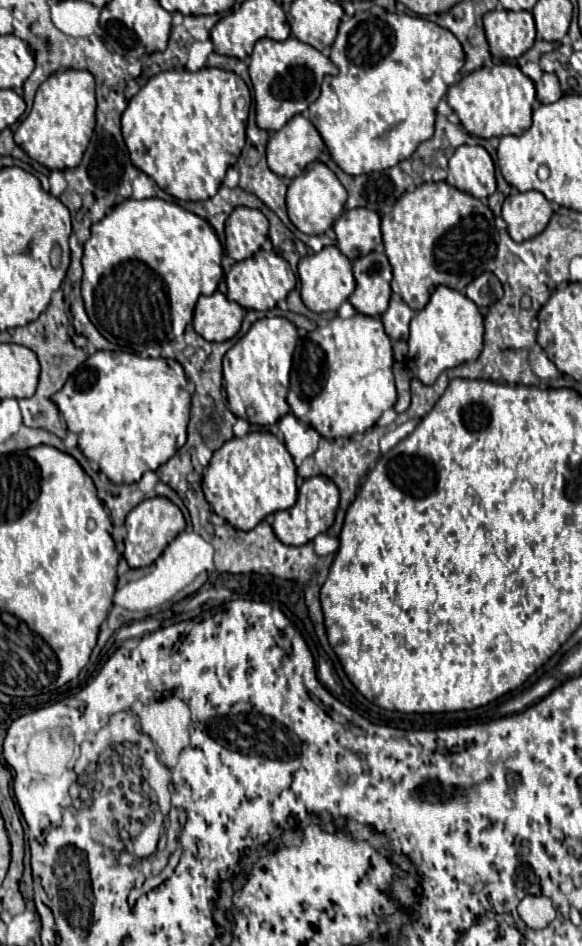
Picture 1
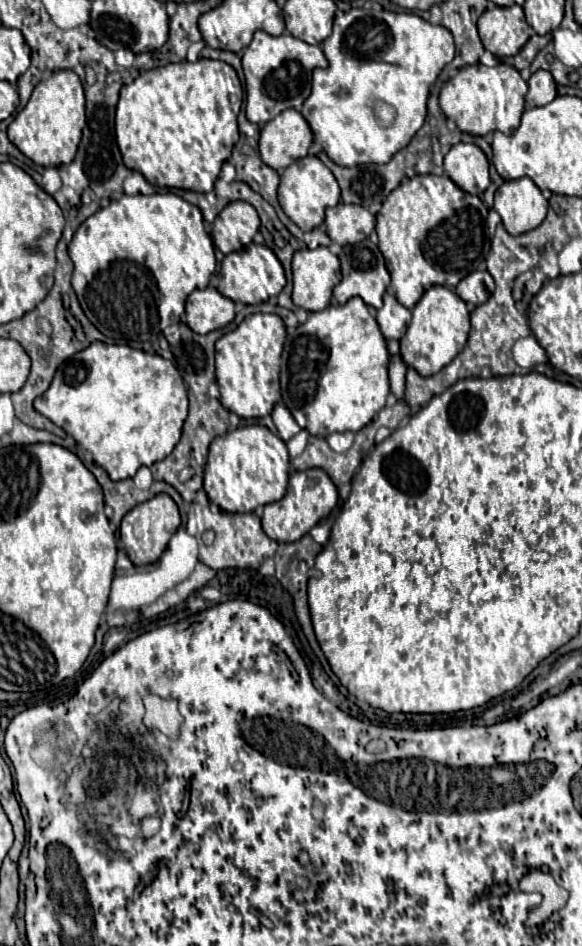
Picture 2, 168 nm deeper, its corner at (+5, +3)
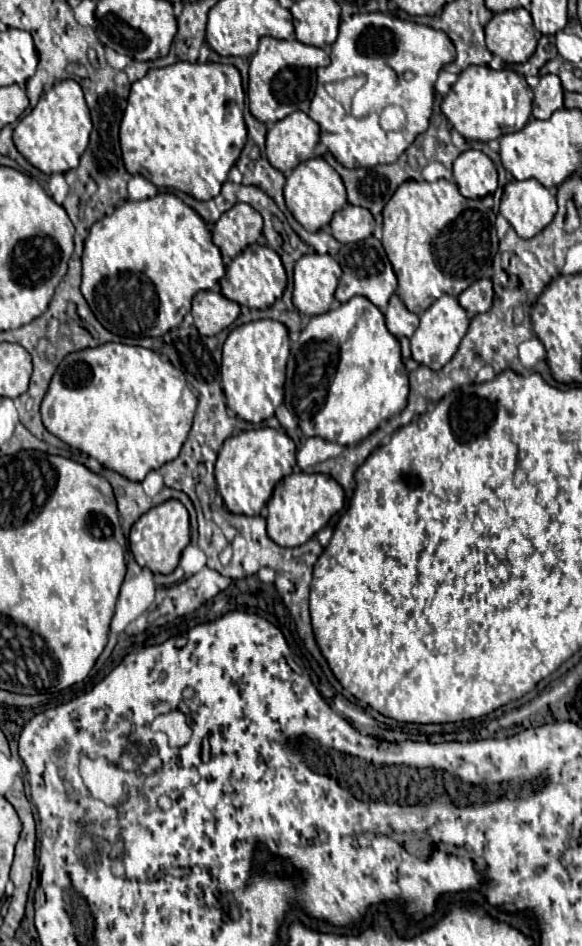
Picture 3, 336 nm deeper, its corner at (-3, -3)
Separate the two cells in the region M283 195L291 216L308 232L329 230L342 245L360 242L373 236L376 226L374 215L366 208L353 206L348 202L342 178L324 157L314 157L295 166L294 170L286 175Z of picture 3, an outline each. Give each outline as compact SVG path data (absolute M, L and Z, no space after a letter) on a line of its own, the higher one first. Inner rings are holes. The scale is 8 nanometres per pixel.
M314 157L311 160L300 162L294 170L286 175L283 188L285 206L291 216L305 228L306 231L314 233L320 230L328 230L334 213L342 210L349 202L347 192L342 178L338 172L324 160L324 157Z
M348 203L334 213L328 230L340 244L351 244L373 236L374 221L374 215L369 210Z

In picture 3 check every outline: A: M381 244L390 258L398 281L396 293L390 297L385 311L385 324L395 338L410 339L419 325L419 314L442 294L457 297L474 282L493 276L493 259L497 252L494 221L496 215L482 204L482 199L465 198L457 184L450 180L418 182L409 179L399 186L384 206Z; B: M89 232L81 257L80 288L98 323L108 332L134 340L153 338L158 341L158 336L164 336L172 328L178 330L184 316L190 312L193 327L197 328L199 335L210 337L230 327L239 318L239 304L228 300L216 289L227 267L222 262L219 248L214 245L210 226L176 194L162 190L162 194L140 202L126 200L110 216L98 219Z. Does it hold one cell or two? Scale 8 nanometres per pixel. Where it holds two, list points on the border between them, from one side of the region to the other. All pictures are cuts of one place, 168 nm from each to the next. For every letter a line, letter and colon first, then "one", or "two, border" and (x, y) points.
A: two, border (396, 293), (399, 299), (418, 315)
B: two, border (216, 289), (199, 291), (190, 302), (191, 312)

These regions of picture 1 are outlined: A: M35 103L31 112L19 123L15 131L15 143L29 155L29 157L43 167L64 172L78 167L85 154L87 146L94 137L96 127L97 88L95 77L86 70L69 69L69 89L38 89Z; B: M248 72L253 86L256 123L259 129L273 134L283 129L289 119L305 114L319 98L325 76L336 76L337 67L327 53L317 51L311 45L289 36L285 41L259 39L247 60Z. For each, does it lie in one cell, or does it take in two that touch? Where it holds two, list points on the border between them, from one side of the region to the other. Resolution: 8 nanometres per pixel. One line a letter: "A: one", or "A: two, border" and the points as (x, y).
A: one
B: one

